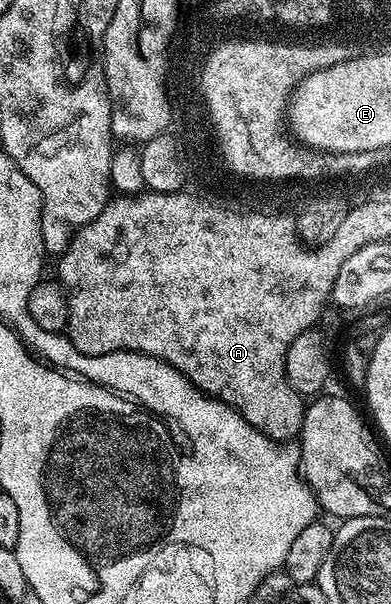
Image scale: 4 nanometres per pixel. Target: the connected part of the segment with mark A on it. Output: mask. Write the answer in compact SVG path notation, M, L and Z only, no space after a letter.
M143 192L137 196L118 196L106 203L104 212L100 212L100 216L96 216L96 220L92 220L84 228L80 228L76 232L76 236L71 240L70 247L60 255L62 262L58 266L57 277L60 279L61 285L64 287L70 299L70 324L68 327L68 337L70 342L81 352L88 356L100 356L101 354L111 354L117 350L130 350L134 354L147 354L153 358L161 358L167 362L172 368L176 368L186 377L187 380L194 385L197 390L201 390L209 398L217 399L226 406L230 406L233 410L238 411L238 415L248 424L252 424L252 428L256 428L262 433L265 438L277 444L286 444L291 440L297 439L302 432L302 415L304 413L304 398L303 395L297 394L295 390L288 384L288 376L286 375L286 353L292 344L292 340L296 340L296 336L300 336L305 330L313 330L319 325L318 317L322 314L322 309L325 308L326 302L331 301L332 291L334 289L334 281L336 276L340 276L340 268L344 268L344 260L348 260L348 256L353 256L355 252L360 252L360 248L366 246L366 238L364 236L350 236L342 232L342 236L338 234L338 240L332 246L326 247L326 250L319 251L319 254L302 254L297 246L292 244L290 238L286 238L284 234L252 234L252 230L232 230L232 228L202 228L202 216L184 216L186 212L176 212L176 193L172 194L155 194L153 192Z

